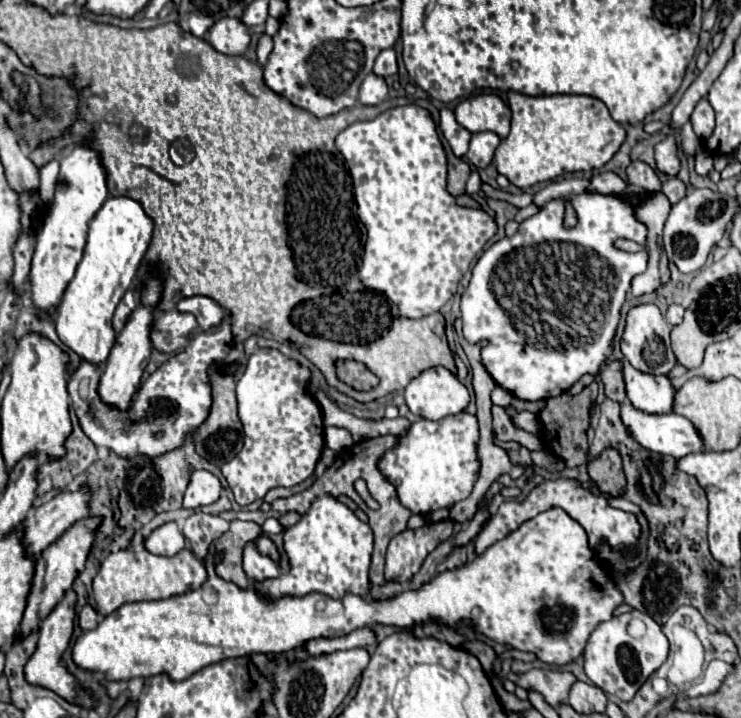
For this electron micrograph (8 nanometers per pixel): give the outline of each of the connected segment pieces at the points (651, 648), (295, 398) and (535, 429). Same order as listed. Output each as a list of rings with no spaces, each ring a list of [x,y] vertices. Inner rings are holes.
[[[632,610],[628,614],[614,616],[612,620],[602,622],[594,628],[584,650],[584,670],[586,676],[606,694],[616,696],[620,700],[632,700],[638,688],[648,680],[648,676],[666,662],[666,656],[668,656],[668,640],[662,628],[648,614]],[[634,618],[642,620],[646,626],[640,638],[634,638],[628,632],[628,624]]]
[[[260,348],[248,358],[246,372],[236,386],[244,446],[220,468],[240,506],[264,498],[270,488],[290,488],[312,476],[324,450],[324,428],[318,402],[302,386],[308,376],[308,368],[302,368],[278,350]]]
[[[512,412],[510,414],[514,426],[526,430],[526,432],[532,432],[532,434],[538,434],[540,432],[540,426],[538,426],[538,416],[532,414],[532,412]]]

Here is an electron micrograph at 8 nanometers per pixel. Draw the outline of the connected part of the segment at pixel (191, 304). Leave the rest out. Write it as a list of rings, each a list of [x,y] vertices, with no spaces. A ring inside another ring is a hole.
[[[192,296],[186,300],[180,300],[180,304],[176,306],[180,312],[186,312],[186,308],[190,308],[190,312],[196,316],[198,326],[206,332],[212,330],[216,326],[220,326],[224,322],[224,310],[220,304],[216,304],[212,298],[206,296]]]

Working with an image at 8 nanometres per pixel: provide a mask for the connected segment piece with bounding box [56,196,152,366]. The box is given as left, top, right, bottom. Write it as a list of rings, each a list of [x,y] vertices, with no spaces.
[[[126,196],[108,198],[90,222],[84,256],[72,282],[66,286],[56,312],[56,332],[66,348],[94,366],[102,366],[102,362],[106,362],[116,342],[112,316],[124,292],[132,286],[132,280],[138,274],[138,266],[148,250],[150,238],[152,220],[144,214],[138,202]]]

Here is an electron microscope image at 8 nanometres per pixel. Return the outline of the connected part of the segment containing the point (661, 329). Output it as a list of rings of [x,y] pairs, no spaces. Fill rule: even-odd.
[[[638,304],[632,306],[628,316],[626,316],[626,328],[622,334],[622,354],[626,356],[626,360],[648,374],[666,374],[674,368],[676,358],[674,352],[670,348],[670,330],[672,326],[666,322],[666,318],[660,314],[656,304]]]

